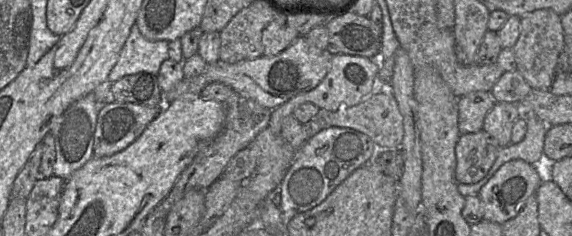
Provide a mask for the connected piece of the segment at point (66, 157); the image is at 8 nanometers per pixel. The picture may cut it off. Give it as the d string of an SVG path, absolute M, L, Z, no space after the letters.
M93 92L70 104L53 123L50 133L54 137L56 160L53 175L68 179L93 156L94 131L99 112L99 106Z

